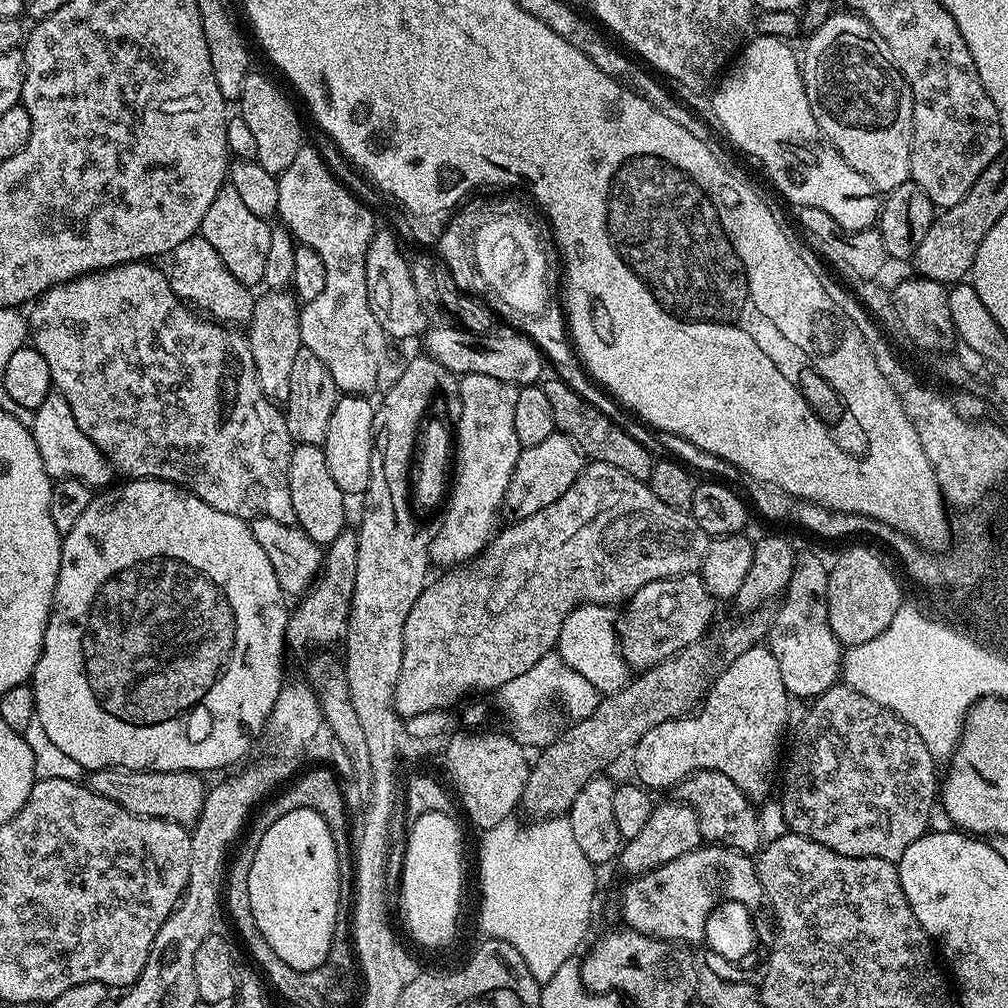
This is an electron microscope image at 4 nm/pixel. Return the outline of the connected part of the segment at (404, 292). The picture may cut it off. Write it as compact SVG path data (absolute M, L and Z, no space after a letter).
M377 231L366 252L366 286L370 298L370 310L378 318L378 326L393 341L419 337L429 327L430 321L420 306L418 290L414 290L412 264L400 249L401 241L391 231Z

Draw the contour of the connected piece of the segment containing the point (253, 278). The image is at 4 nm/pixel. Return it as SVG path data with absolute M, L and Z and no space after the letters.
M225 182L214 194L214 202L210 202L210 210L206 210L206 218L202 218L199 235L203 236L214 250L218 250L218 258L238 278L238 282L249 286L259 285L263 281L263 270L266 268L266 254L270 253L270 238L272 228L269 221L258 218L242 203L238 190Z

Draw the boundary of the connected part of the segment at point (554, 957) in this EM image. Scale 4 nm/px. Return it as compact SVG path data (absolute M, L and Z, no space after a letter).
M554 816L546 820L530 822L525 828L517 827L517 824L507 823L503 827L496 828L492 835L488 836L487 844L484 846L484 892L487 893L487 900L484 903L484 924L490 932L505 939L512 940L524 959L524 966L528 973L538 982L543 982L554 978L554 973L562 966L562 962L573 959L577 955L576 951L580 948L580 943L584 940L584 935L588 932L588 923L592 920L592 903L596 900L596 872L597 869L582 854L582 849L574 838L572 823L564 816Z

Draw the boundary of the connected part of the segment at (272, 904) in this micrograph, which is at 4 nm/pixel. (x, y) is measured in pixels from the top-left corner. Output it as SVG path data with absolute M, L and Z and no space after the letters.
M290 810L269 824L264 833L259 833L254 866L250 866L250 910L256 919L256 931L286 966L297 970L321 967L328 960L338 907L335 842L327 832L326 822L314 810Z

